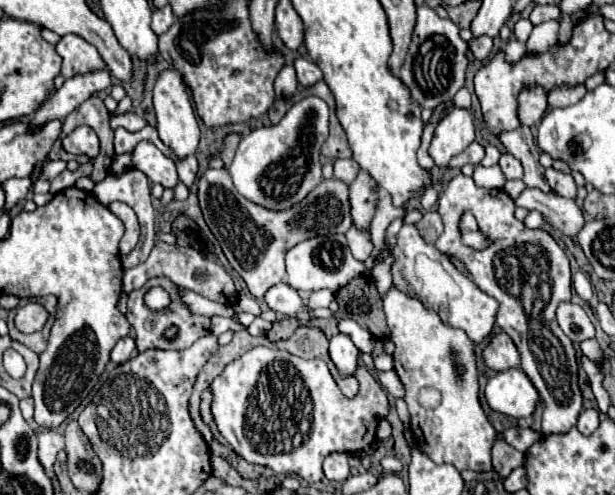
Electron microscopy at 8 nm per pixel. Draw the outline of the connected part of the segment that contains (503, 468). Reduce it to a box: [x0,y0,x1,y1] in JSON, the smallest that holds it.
[491,431,525,479]

